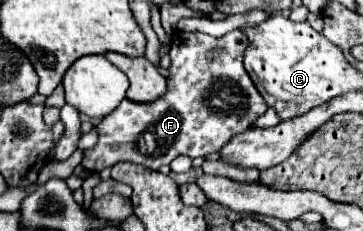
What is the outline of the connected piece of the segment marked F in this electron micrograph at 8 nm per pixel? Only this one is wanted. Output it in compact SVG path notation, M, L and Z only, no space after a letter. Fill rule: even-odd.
M235 29L219 39L205 35L205 33L185 33L177 31L171 37L171 65L169 65L169 77L167 77L167 91L157 103L133 103L129 99L123 99L119 107L103 117L101 123L97 123L99 129L99 141L93 149L83 153L83 167L91 173L99 173L119 161L131 161L137 165L143 165L147 169L159 169L161 165L169 165L177 155L189 155L189 157L205 157L213 151L219 151L233 135L239 135L241 131L247 131L265 111L267 103L261 99L261 93L253 87L251 77L243 69L243 51L247 47L245 35ZM213 47L223 47L225 51L215 59L205 59L205 51Z

